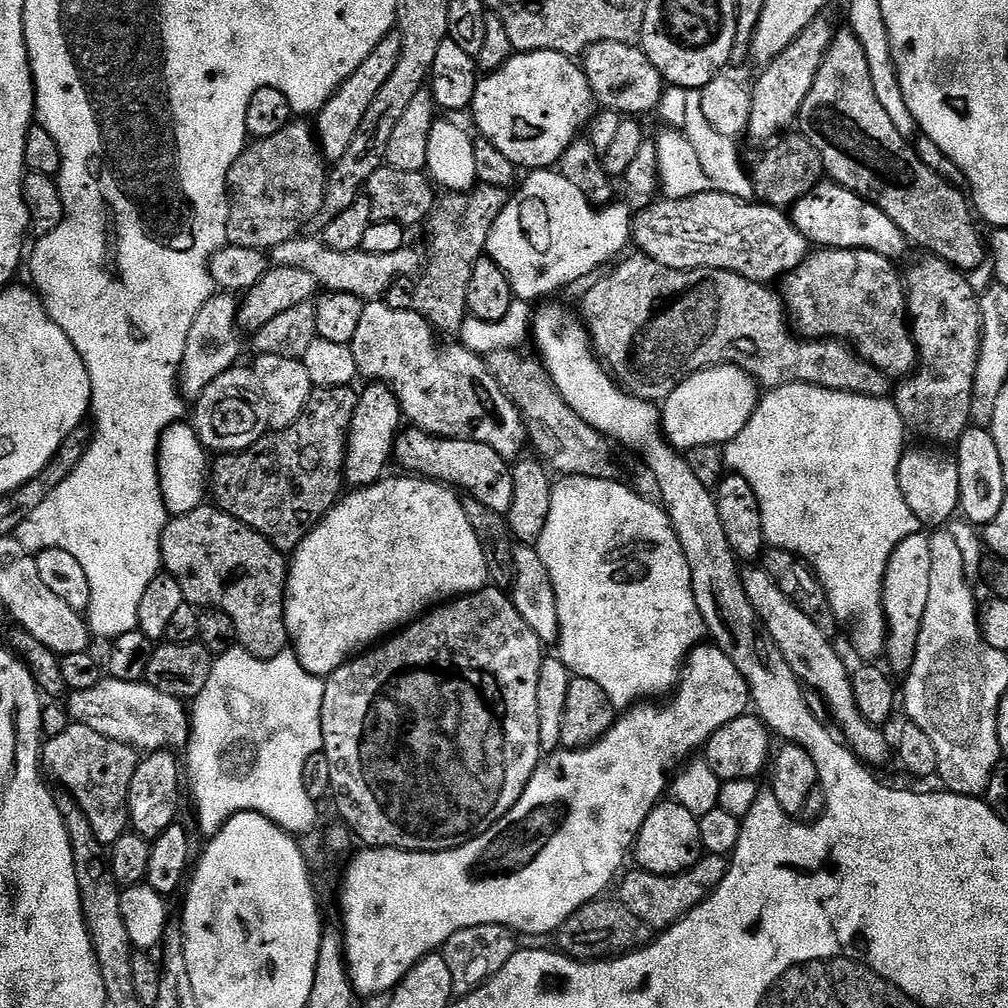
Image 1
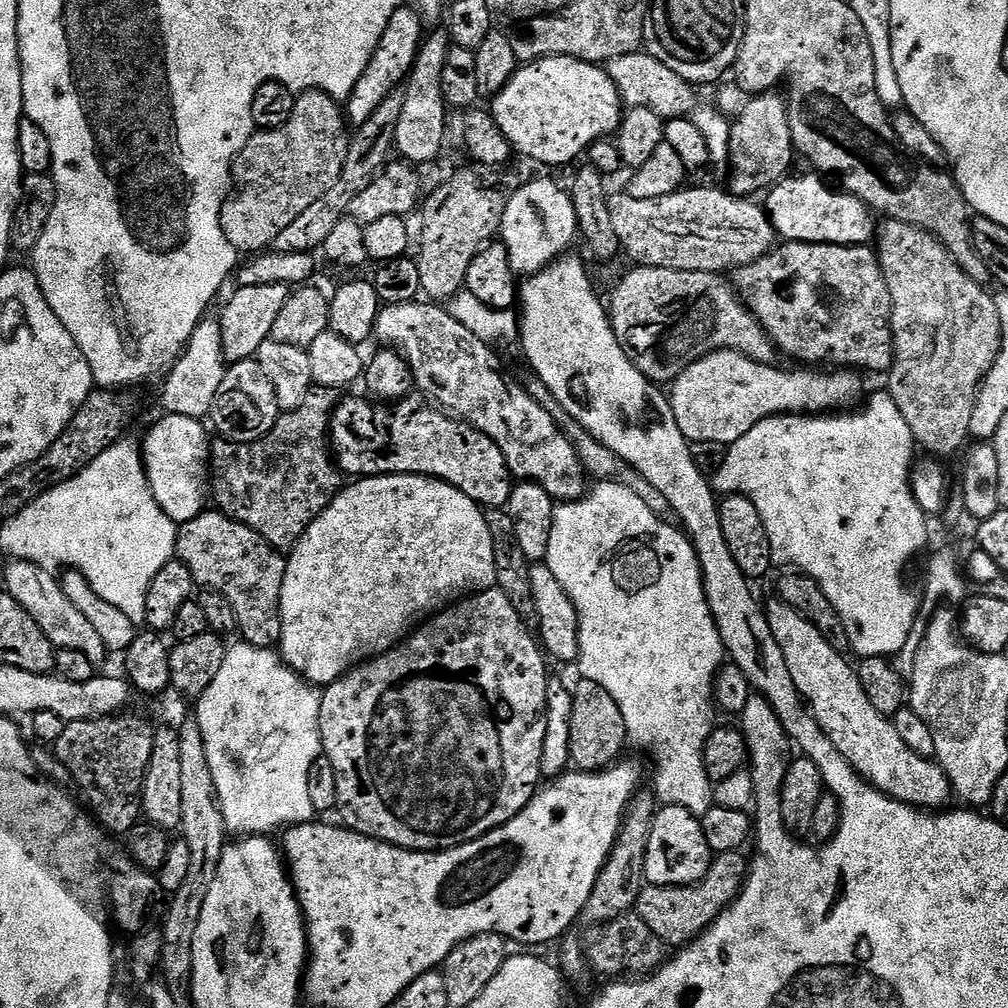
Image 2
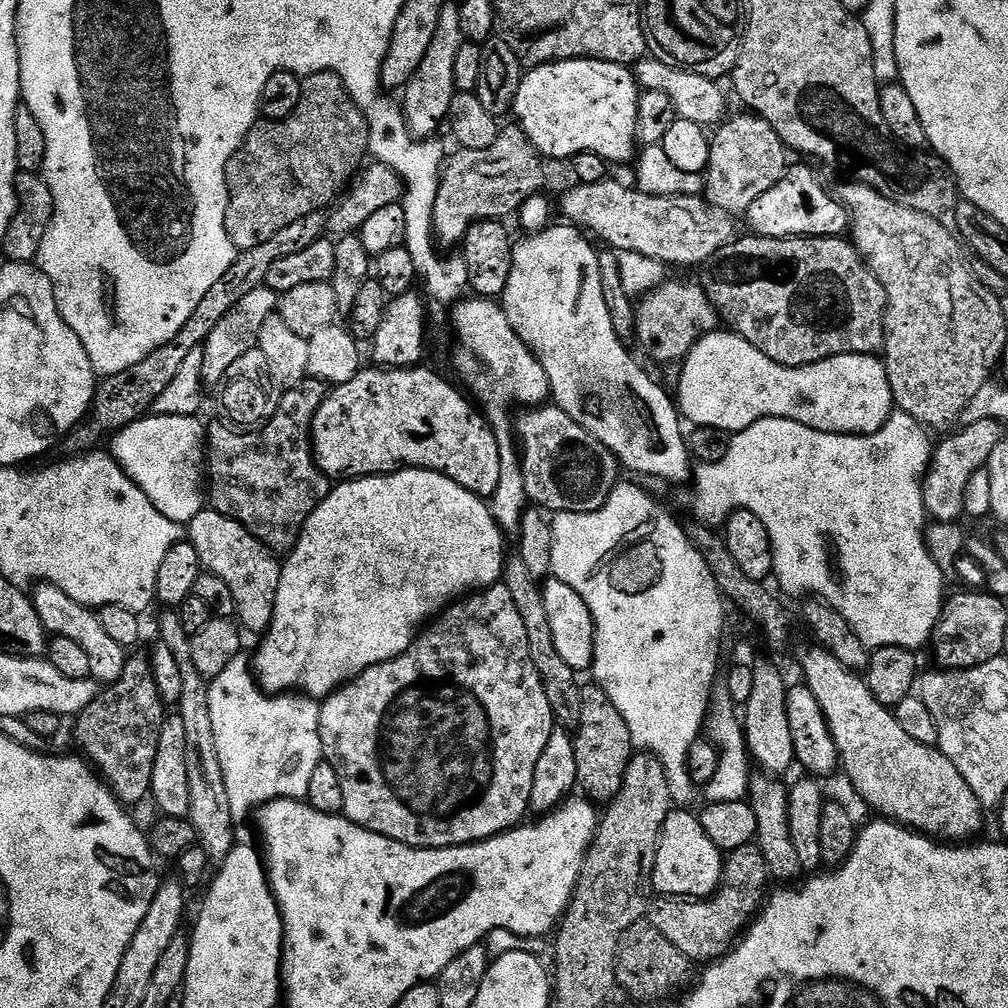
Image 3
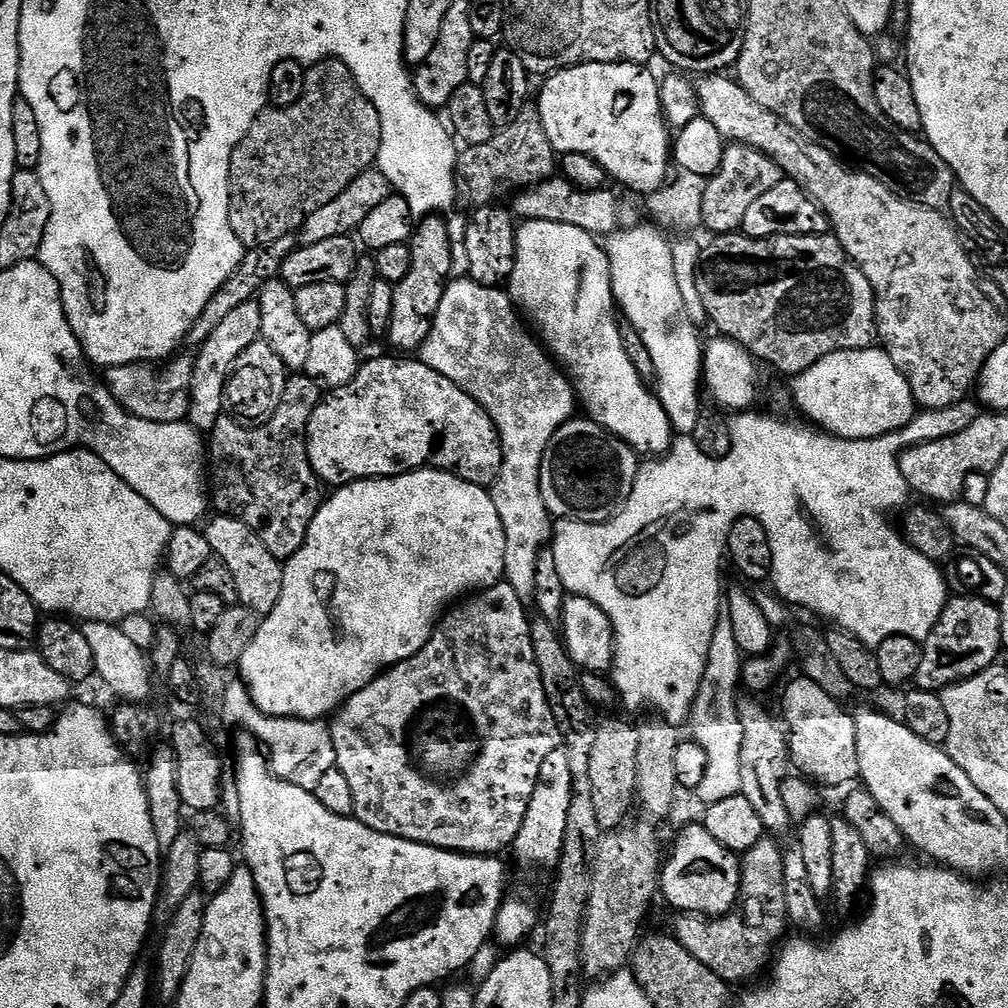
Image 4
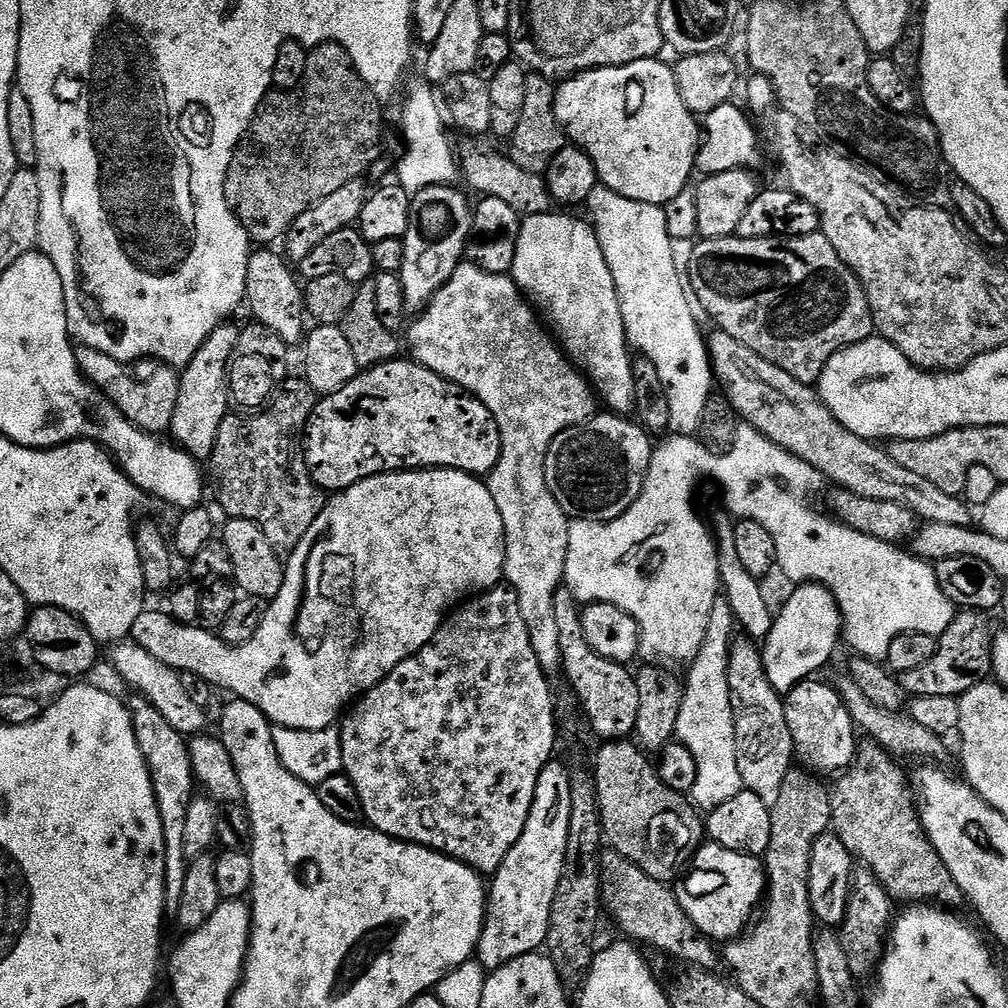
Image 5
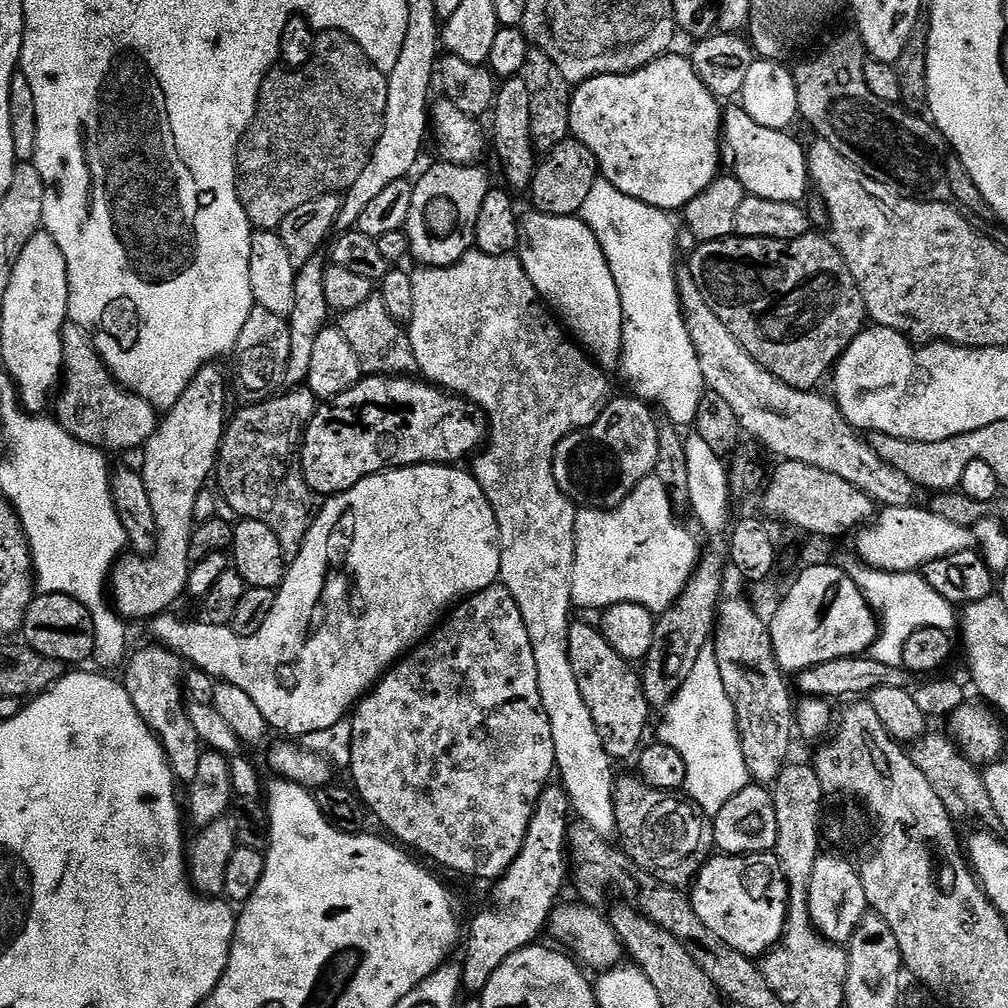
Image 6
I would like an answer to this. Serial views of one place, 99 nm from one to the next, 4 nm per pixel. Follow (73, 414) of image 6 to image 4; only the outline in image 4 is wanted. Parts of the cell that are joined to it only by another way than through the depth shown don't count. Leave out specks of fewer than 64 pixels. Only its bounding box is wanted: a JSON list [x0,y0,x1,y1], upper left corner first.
[102,354,193,424]

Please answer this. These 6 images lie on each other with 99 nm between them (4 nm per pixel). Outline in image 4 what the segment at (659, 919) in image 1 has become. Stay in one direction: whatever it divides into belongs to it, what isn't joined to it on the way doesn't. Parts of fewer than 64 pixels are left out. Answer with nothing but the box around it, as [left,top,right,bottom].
[671,839,790,986]

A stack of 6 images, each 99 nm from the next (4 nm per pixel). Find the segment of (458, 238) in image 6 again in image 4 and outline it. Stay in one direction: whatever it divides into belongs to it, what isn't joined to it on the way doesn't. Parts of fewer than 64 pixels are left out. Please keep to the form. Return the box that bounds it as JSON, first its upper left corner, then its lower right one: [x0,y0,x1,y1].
[386,214,452,354]

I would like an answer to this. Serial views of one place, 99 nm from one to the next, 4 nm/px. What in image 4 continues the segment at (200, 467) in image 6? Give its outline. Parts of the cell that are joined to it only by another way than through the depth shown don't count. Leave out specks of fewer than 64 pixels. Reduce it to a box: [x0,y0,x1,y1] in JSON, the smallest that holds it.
[186,298,262,430]

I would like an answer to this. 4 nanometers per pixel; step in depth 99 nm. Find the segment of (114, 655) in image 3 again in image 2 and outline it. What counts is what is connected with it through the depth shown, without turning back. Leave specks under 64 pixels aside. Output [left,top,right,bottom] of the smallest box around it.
[3,559,106,666]

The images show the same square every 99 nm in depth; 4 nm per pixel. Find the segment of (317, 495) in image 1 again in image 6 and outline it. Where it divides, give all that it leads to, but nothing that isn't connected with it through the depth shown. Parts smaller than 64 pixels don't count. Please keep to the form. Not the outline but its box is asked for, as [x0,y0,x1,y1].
[218,386,318,566]

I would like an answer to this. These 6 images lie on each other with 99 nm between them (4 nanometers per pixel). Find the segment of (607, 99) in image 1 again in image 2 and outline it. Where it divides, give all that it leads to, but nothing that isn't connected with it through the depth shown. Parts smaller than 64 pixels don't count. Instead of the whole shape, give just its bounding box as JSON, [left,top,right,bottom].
[606,51,698,118]

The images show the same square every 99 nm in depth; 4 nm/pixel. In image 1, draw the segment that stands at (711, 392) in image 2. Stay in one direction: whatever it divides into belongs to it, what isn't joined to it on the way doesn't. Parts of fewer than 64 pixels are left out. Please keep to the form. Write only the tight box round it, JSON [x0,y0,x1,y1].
[662,364,758,450]

